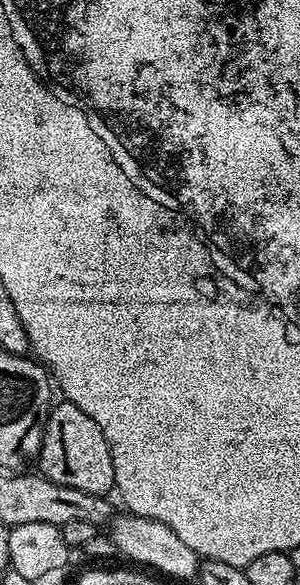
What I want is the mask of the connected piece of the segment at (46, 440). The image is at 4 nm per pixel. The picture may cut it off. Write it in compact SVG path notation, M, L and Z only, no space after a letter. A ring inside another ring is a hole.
M66 401L56 402L43 424L37 467L44 479L57 485L69 485L69 489L81 489L81 493L107 495L115 485L113 457L105 433L101 433L97 421L93 421L89 413L81 413L77 405Z

